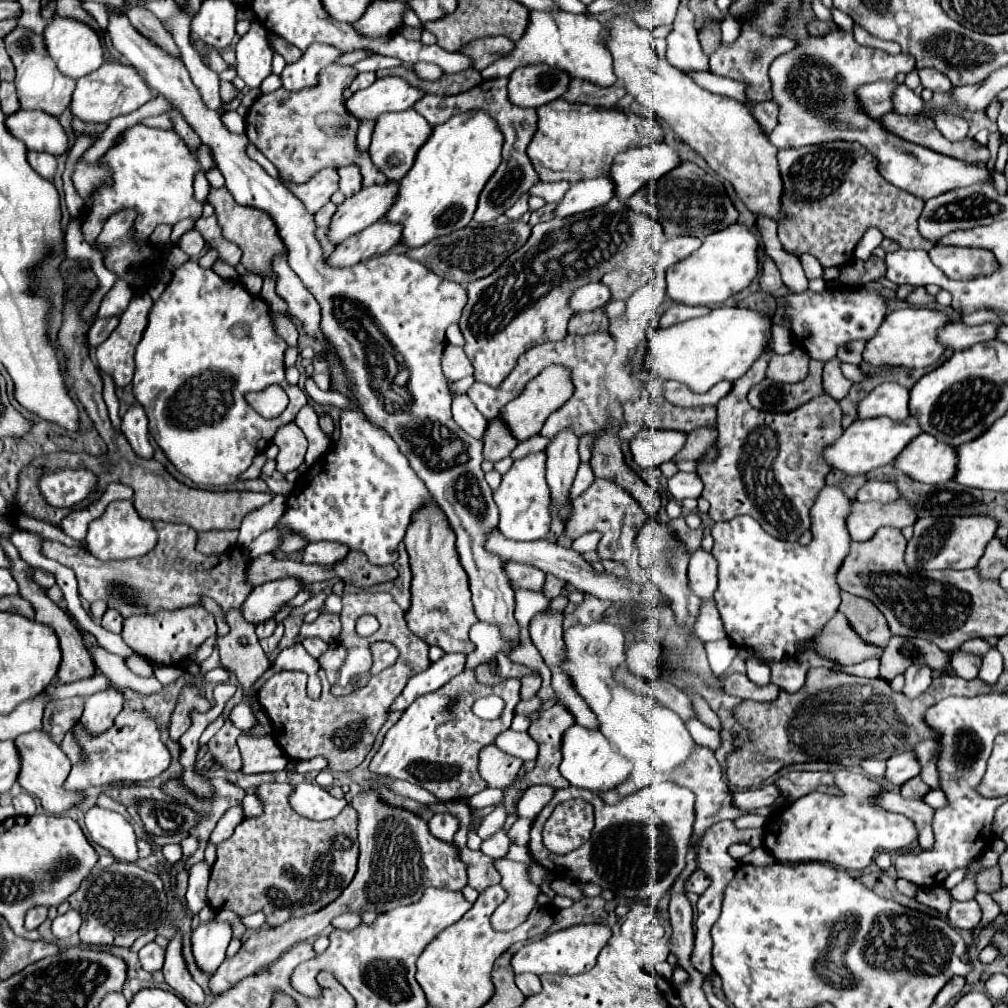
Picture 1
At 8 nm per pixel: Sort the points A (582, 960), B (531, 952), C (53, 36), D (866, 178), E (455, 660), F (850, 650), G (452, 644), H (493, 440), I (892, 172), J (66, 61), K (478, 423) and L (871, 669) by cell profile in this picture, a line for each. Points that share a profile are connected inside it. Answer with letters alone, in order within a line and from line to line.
A B
C J
D
E
F
G
H
I
K
L

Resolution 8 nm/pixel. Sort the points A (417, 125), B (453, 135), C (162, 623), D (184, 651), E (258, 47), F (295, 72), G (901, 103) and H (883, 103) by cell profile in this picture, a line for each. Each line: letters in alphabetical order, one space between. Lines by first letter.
A
B
C D
E
F
G
H

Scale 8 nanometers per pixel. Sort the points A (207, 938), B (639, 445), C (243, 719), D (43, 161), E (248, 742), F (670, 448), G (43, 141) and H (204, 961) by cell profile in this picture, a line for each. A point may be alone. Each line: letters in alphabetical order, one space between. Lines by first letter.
A H
B F
C
D
E
G

